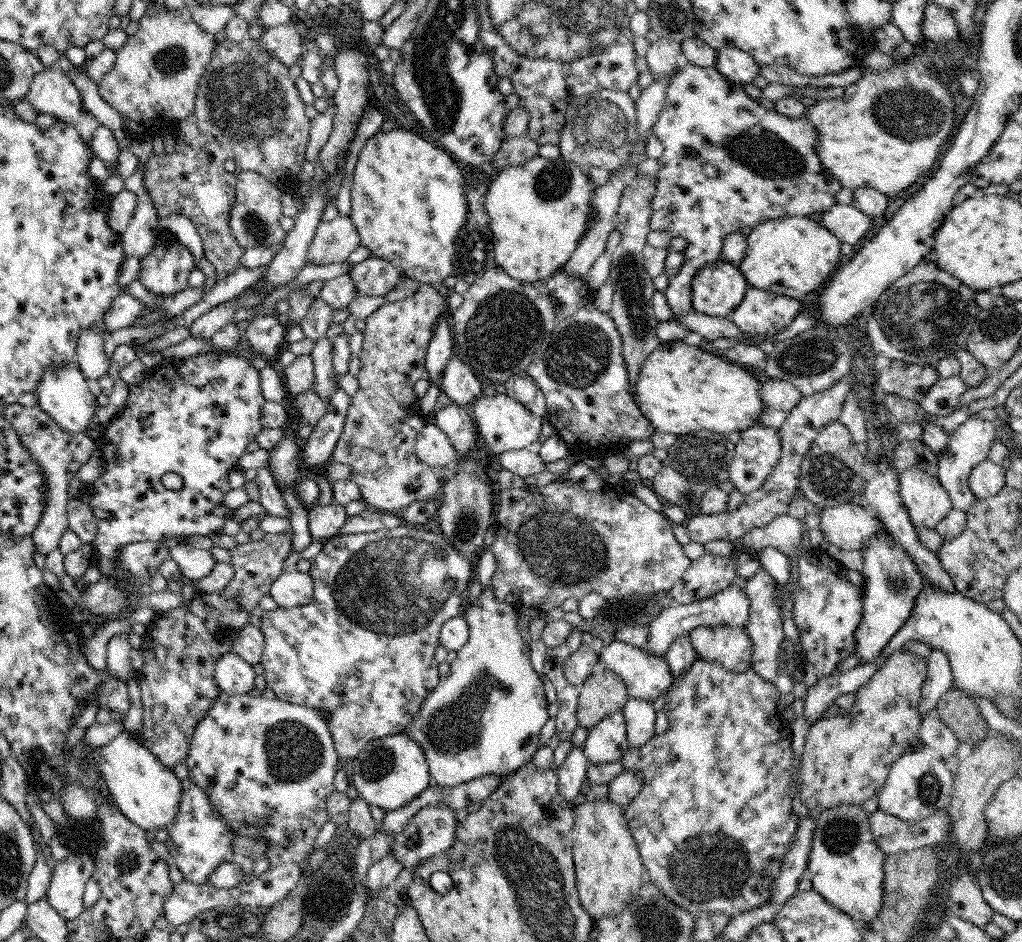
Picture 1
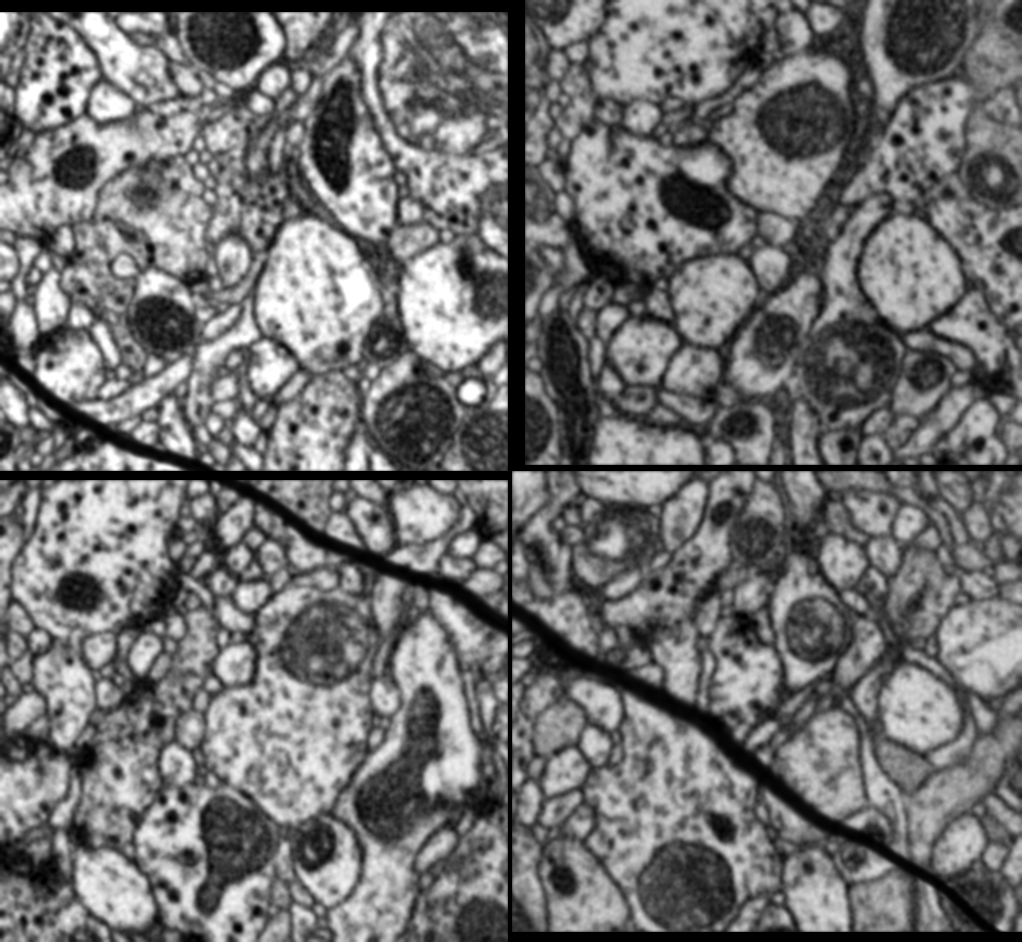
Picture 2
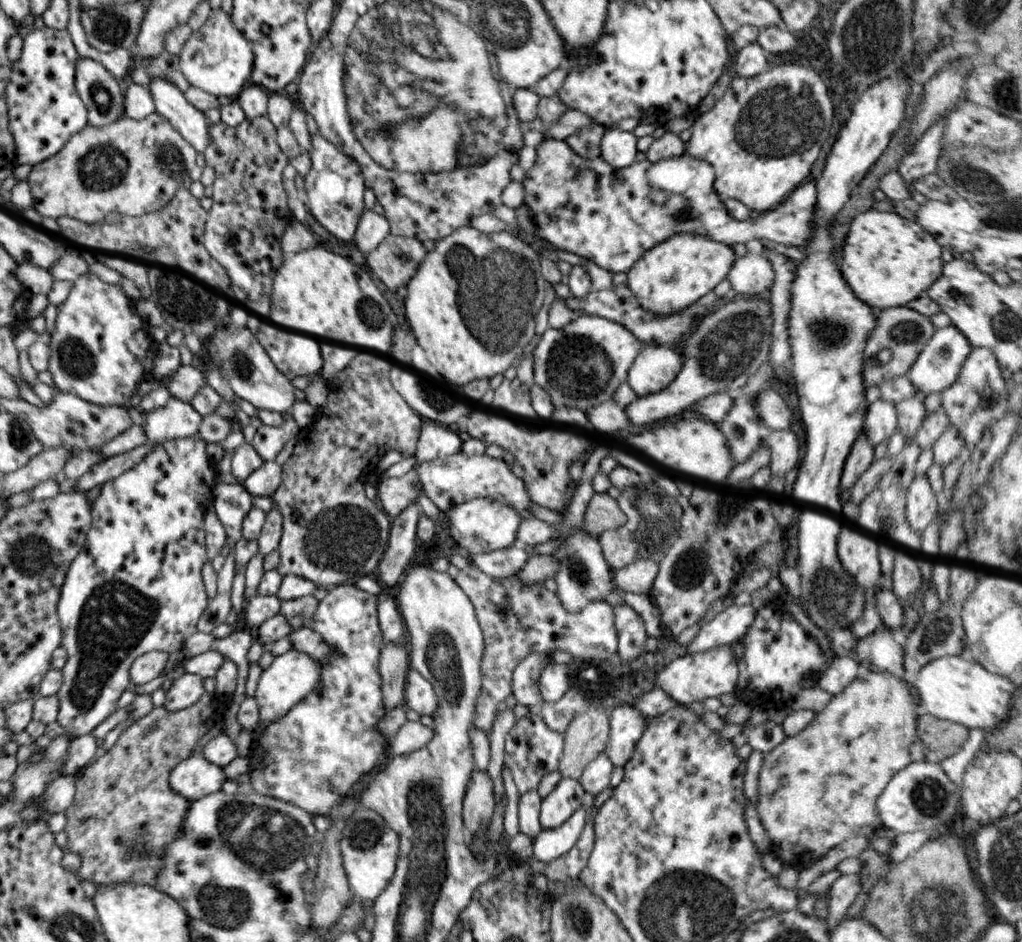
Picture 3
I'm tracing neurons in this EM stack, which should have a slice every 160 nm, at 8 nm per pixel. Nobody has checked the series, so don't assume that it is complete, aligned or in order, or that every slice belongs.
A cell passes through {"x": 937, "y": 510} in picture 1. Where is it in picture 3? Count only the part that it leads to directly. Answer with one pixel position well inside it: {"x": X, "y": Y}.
{"x": 859, "y": 546}

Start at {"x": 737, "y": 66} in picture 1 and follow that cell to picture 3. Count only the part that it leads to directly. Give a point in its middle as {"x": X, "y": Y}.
{"x": 619, "y": 148}

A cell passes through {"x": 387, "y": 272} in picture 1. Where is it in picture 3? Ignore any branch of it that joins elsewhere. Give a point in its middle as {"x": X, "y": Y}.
{"x": 290, "y": 342}

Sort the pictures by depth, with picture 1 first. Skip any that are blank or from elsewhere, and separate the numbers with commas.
1, 2, 3

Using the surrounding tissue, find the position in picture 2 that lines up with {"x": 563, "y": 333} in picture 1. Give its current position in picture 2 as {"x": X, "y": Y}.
{"x": 474, "y": 417}

